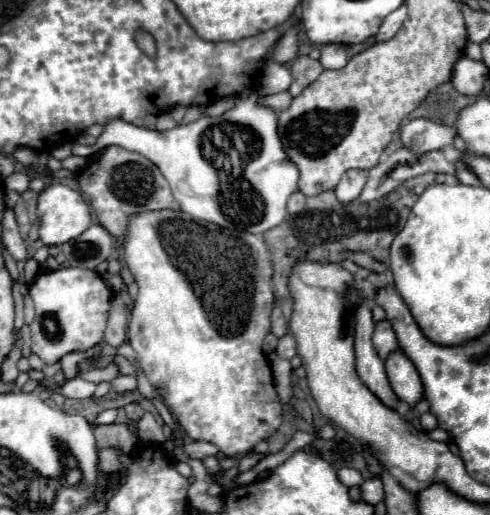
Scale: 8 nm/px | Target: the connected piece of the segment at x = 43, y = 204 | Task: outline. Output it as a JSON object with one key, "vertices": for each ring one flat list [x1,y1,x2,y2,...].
{"vertices":[[48,183,38,195,38,235,44,245,62,245,76,239,90,223,90,207,84,197,64,185]]}

